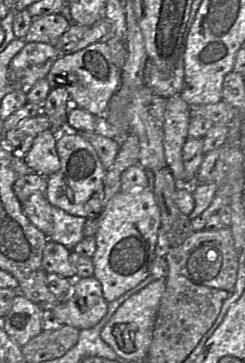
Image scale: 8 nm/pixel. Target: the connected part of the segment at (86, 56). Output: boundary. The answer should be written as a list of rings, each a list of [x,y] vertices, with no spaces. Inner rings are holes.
[[[97,42],[73,54],[59,57],[45,79],[52,88],[64,88],[73,106],[107,119],[111,99],[122,86],[122,70],[114,64],[107,43]]]

